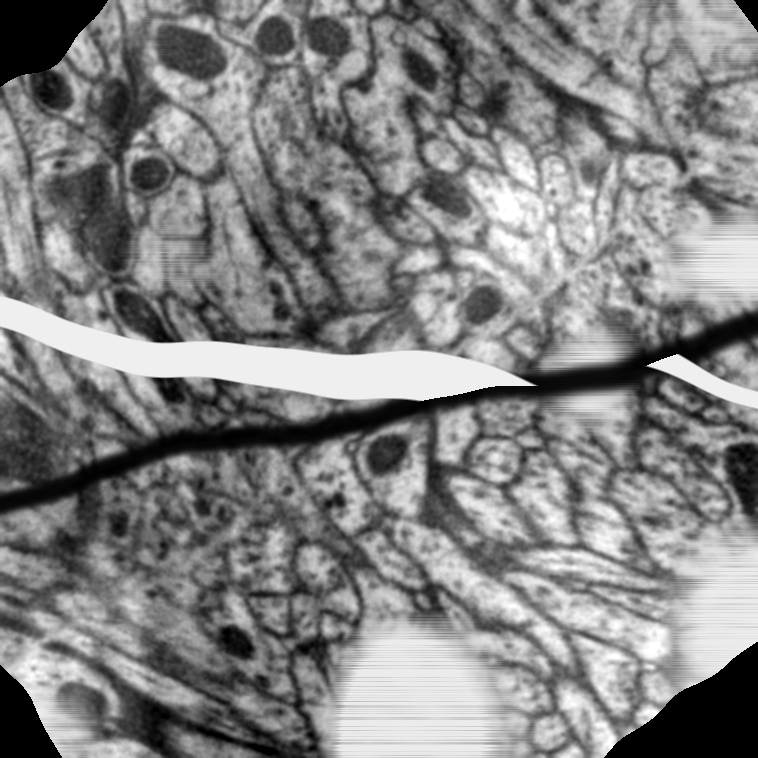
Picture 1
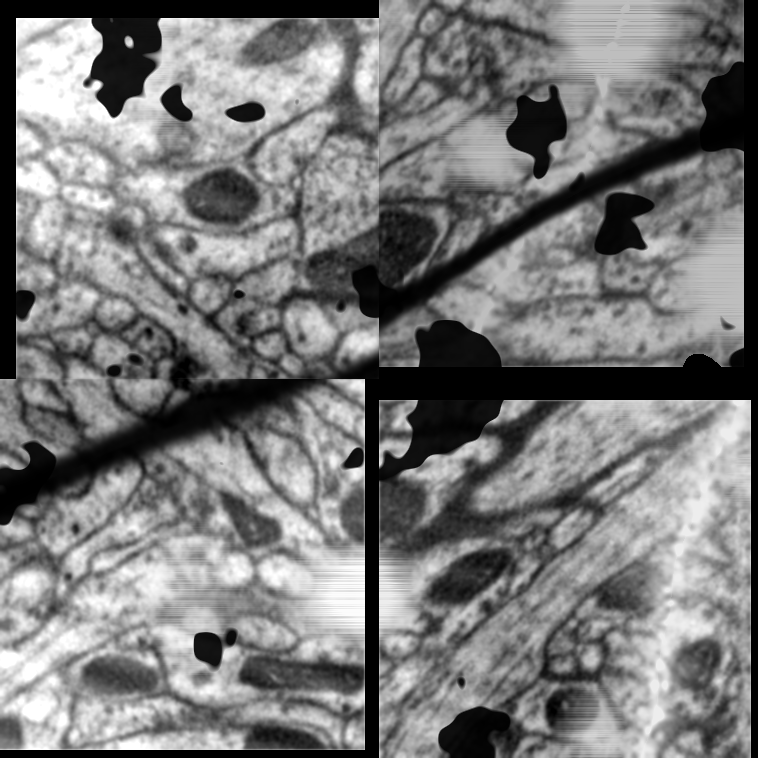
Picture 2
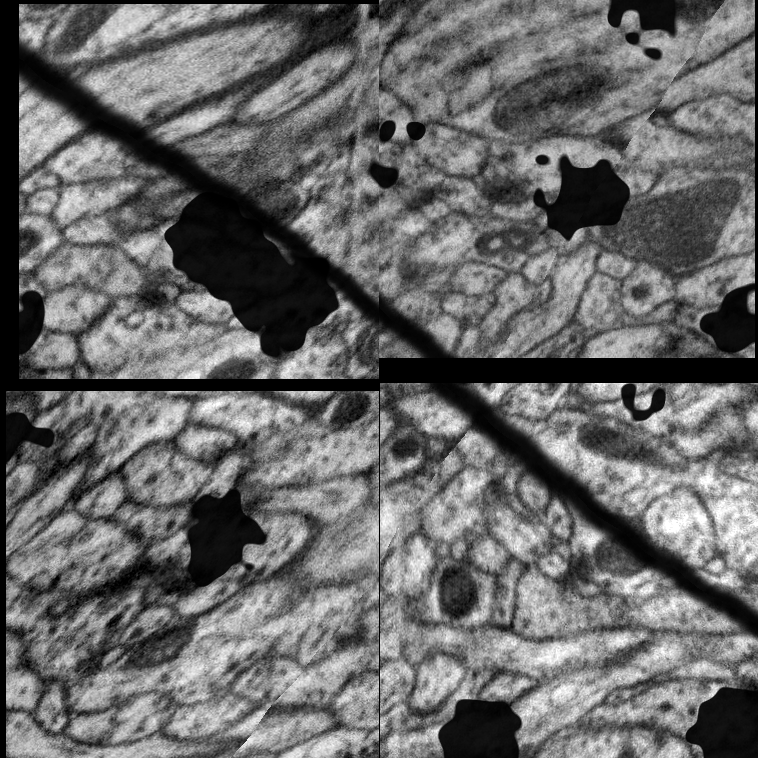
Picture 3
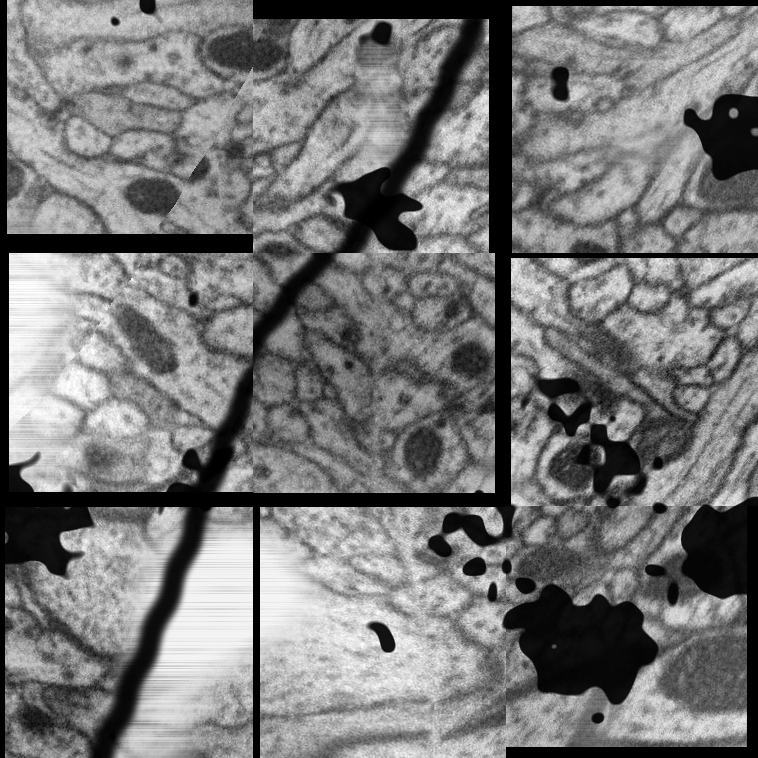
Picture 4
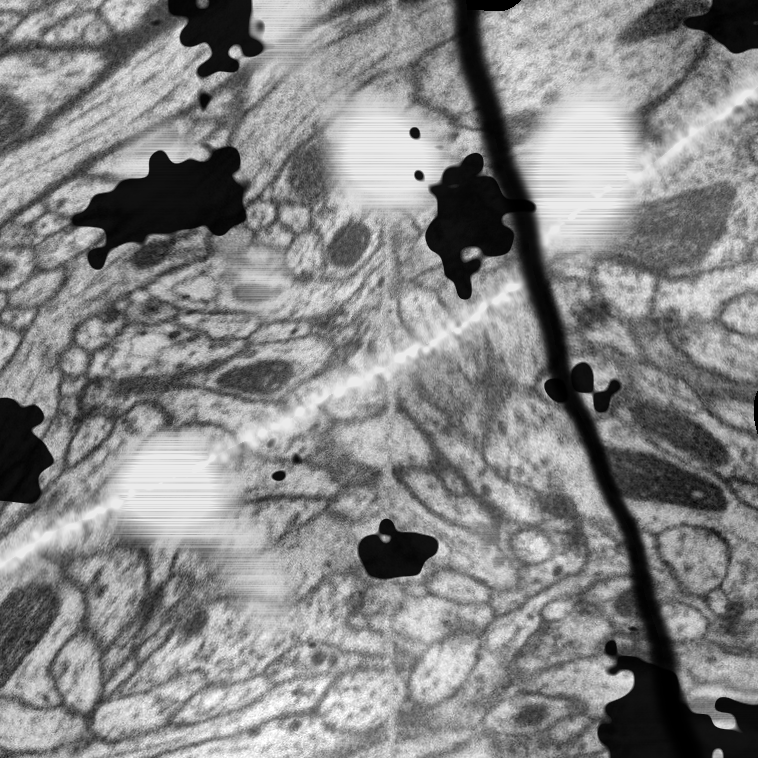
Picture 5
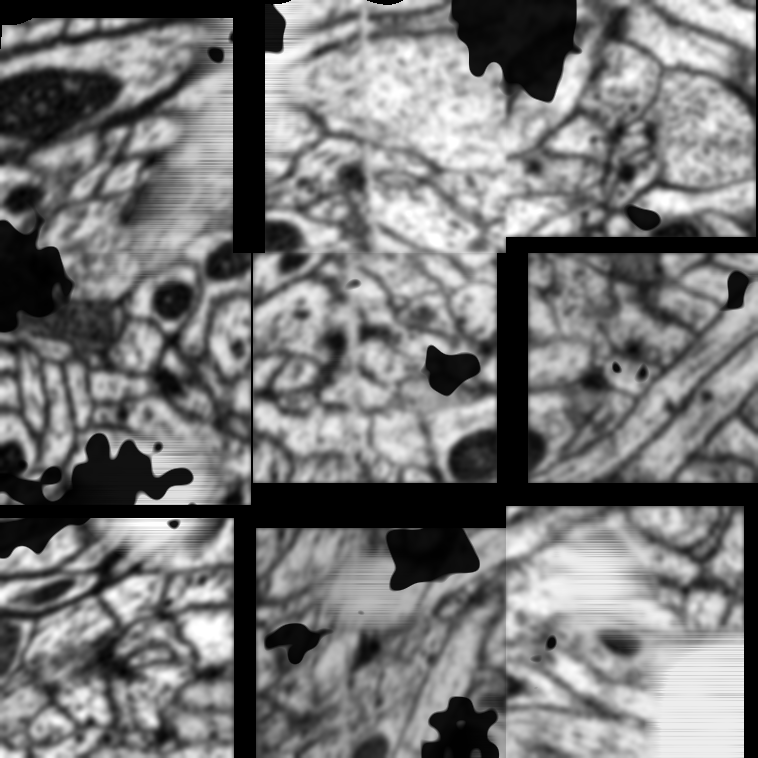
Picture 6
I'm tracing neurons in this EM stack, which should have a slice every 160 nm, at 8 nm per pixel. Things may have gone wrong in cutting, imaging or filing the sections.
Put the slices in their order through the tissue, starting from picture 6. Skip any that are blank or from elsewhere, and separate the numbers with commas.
6, 4, 2, 5, 3, 1

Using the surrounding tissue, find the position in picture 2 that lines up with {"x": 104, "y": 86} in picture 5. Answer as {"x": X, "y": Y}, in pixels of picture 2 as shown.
{"x": 458, "y": 482}

